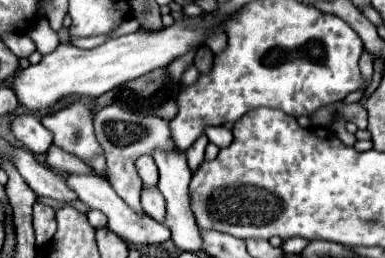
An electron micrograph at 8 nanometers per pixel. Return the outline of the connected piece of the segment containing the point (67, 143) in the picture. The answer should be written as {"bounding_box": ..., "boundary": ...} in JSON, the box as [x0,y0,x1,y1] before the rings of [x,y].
{"bounding_box":[41,104,107,178],"boundary":[[[71,104],[57,114],[41,120],[47,130],[53,132],[53,142],[65,152],[81,158],[89,168],[107,178],[107,166],[103,160],[103,148],[95,140],[91,110],[83,104]]]}

